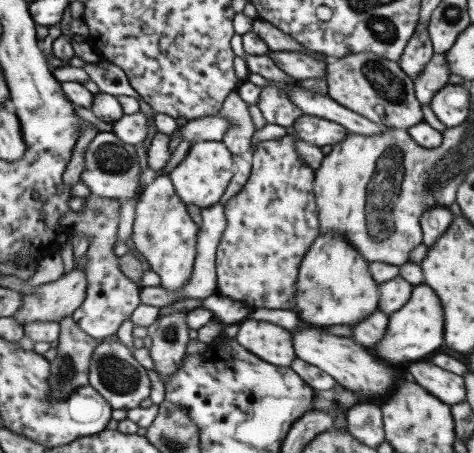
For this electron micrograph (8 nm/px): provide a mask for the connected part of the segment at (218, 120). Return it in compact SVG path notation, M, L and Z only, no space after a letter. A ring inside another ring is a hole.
M216 113L216 115L189 120L182 128L179 127L176 132L182 134L182 140L190 142L221 141L228 128L230 128L230 121Z

